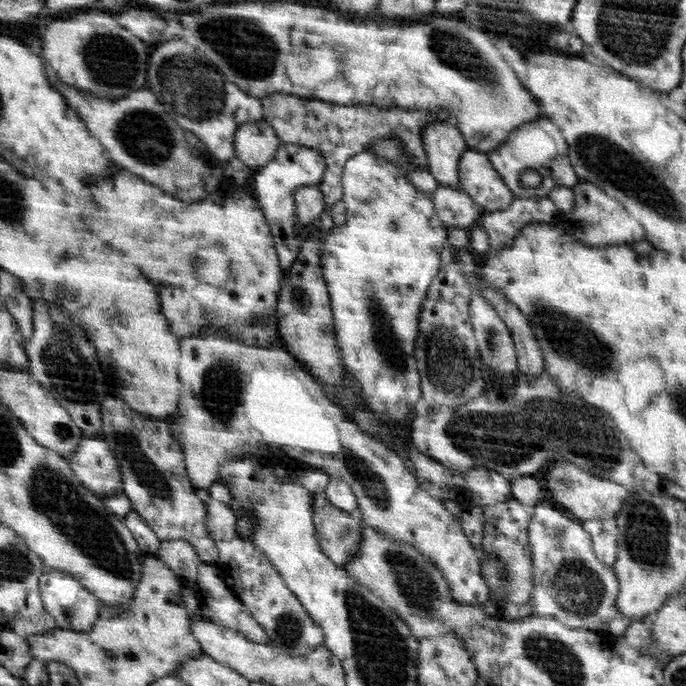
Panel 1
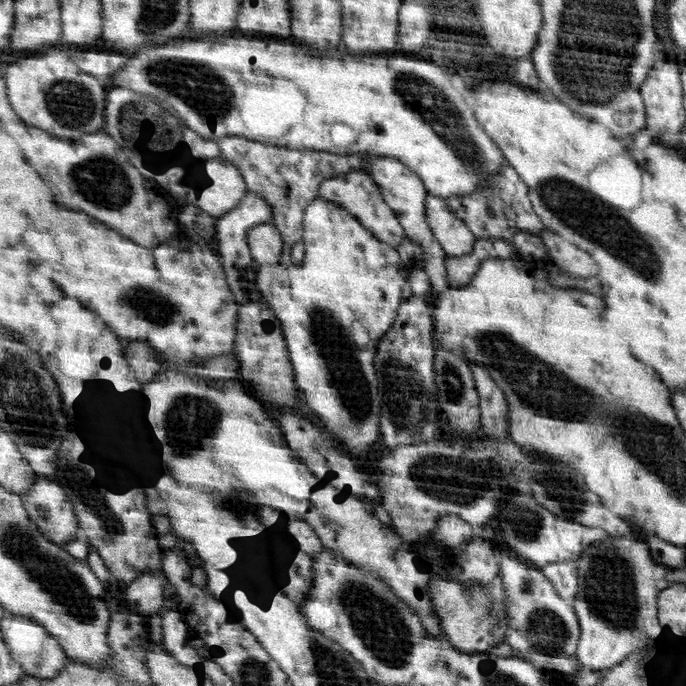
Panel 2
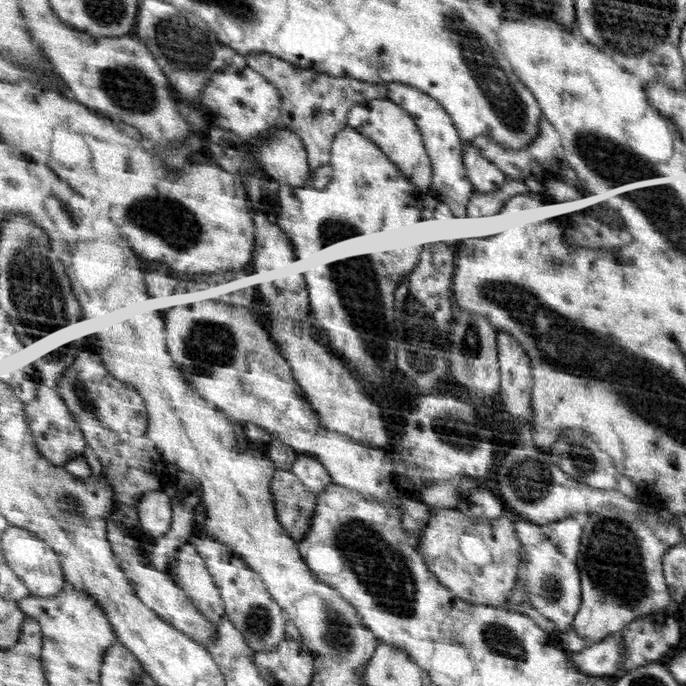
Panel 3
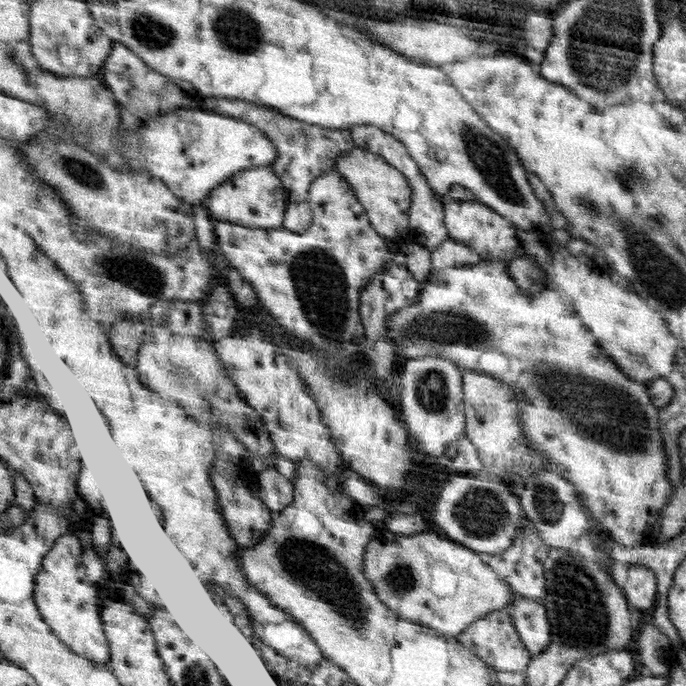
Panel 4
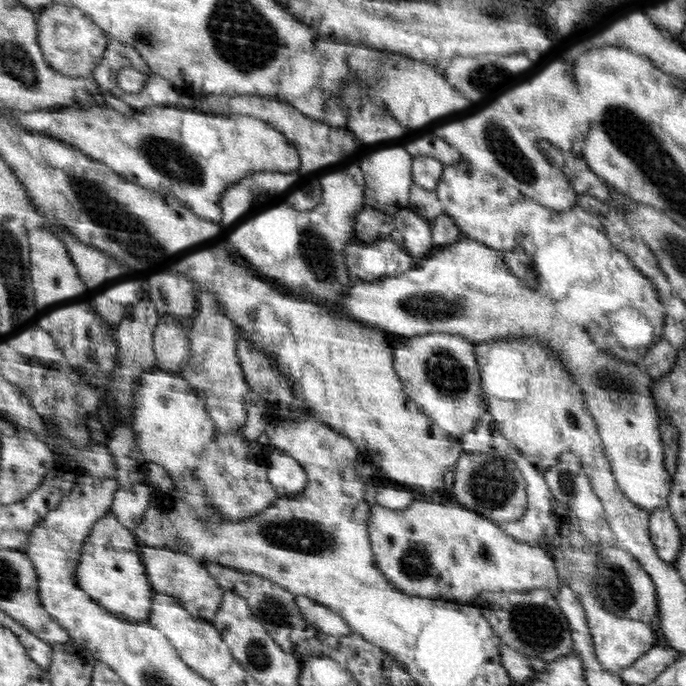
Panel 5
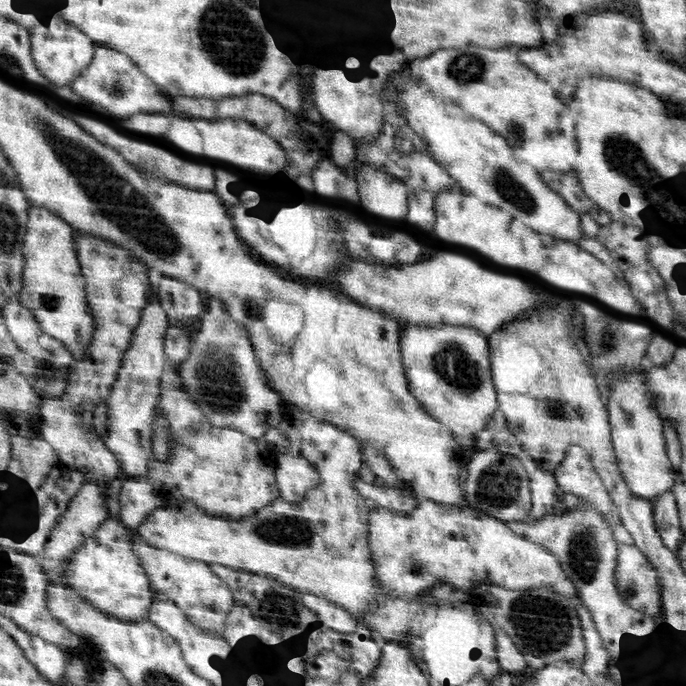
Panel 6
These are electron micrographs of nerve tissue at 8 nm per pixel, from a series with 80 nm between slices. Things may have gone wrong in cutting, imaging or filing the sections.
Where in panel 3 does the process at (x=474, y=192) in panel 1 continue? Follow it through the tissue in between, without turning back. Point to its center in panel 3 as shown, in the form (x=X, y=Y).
(x=486, y=178)

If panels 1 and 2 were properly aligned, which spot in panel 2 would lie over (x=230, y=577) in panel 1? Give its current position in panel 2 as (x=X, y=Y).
(x=194, y=622)

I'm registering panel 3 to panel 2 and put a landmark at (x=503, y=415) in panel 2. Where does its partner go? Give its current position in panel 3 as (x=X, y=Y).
(x=521, y=370)

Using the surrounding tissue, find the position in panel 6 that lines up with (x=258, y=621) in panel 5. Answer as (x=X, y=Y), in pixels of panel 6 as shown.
(x=264, y=620)

